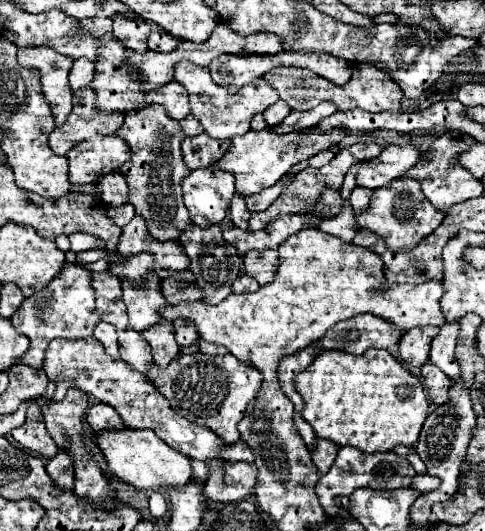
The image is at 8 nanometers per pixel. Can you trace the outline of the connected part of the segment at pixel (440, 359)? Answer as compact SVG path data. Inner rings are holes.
M443 324L437 338L431 344L431 356L429 362L435 364L439 370L443 370L451 380L459 380L459 364L455 362L455 340L459 334L459 324Z

